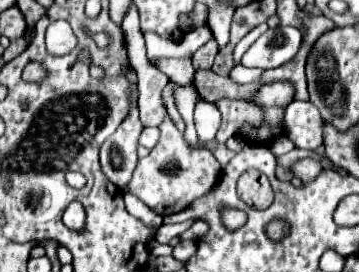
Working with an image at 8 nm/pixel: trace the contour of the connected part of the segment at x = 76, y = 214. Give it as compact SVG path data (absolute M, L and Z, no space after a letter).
M75 201L75 203L71 203L67 207L67 211L63 215L63 223L67 227L71 227L71 229L83 229L83 225L85 225L85 211L83 211L79 201Z

